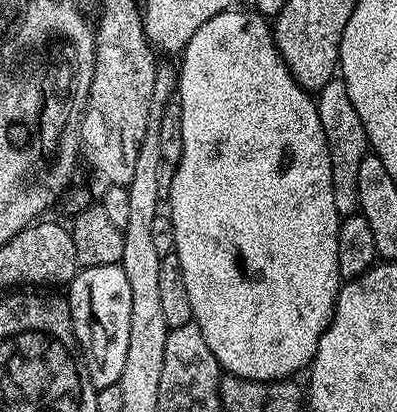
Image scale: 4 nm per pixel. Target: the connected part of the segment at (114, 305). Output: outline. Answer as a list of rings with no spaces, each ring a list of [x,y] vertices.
[[[117,263],[83,267],[68,284],[68,291],[68,318],[86,374],[96,389],[117,383],[124,373],[124,360],[128,358],[128,329],[132,325],[132,288],[128,285],[128,277],[124,277],[124,269]]]

